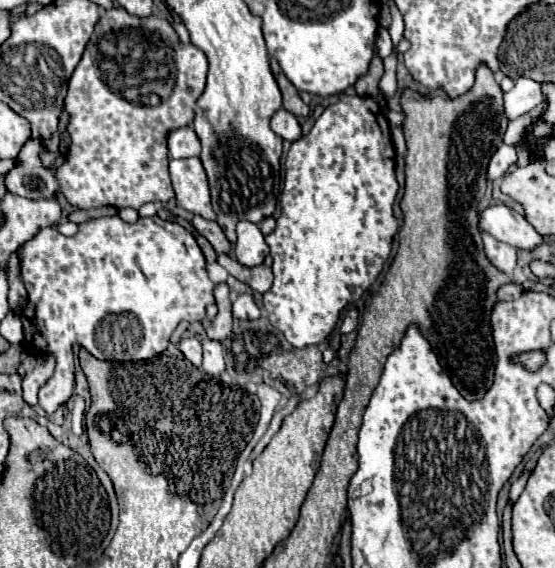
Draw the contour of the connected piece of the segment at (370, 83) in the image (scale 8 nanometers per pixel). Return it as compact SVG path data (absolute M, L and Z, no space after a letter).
M375 51L375 57L373 57L373 61L371 61L371 65L369 65L367 75L363 75L363 77L357 81L357 85L355 85L357 95L359 95L359 97L373 97L373 99L375 99L377 93L379 93L377 85L379 85L381 75L383 75L383 61L377 57L377 51Z

